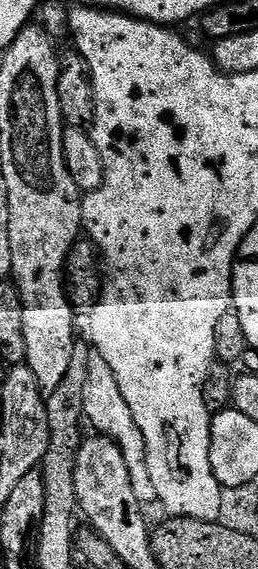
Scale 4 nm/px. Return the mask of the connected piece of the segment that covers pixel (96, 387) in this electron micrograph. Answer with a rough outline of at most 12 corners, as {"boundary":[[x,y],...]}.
{"boundary":[[88,357],[85,422],[119,446],[143,505],[148,477],[144,433],[108,361]]}

